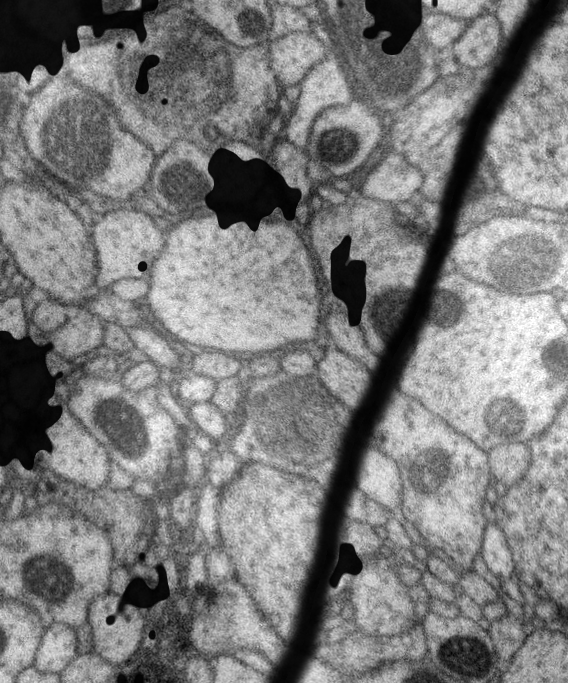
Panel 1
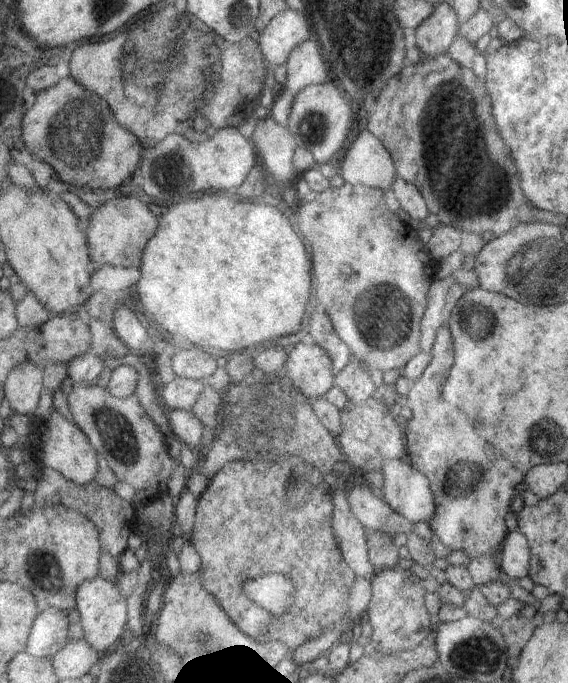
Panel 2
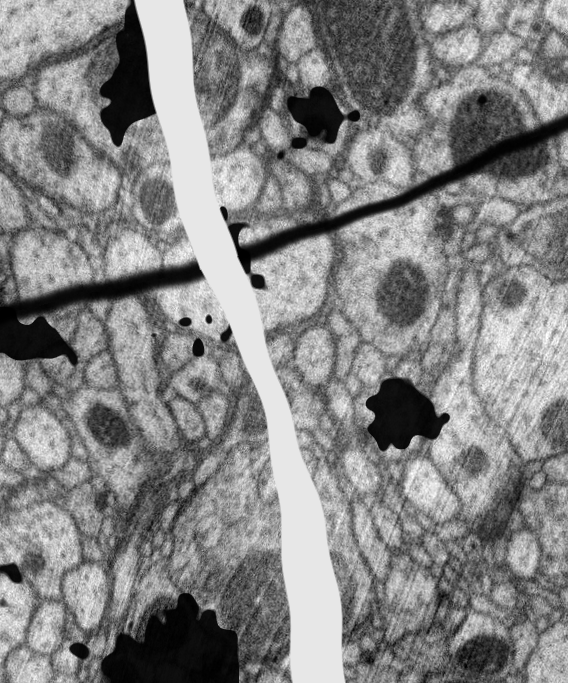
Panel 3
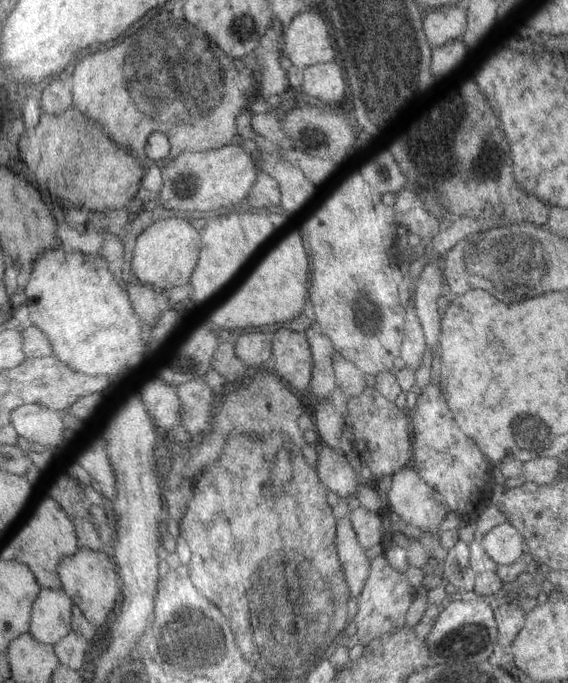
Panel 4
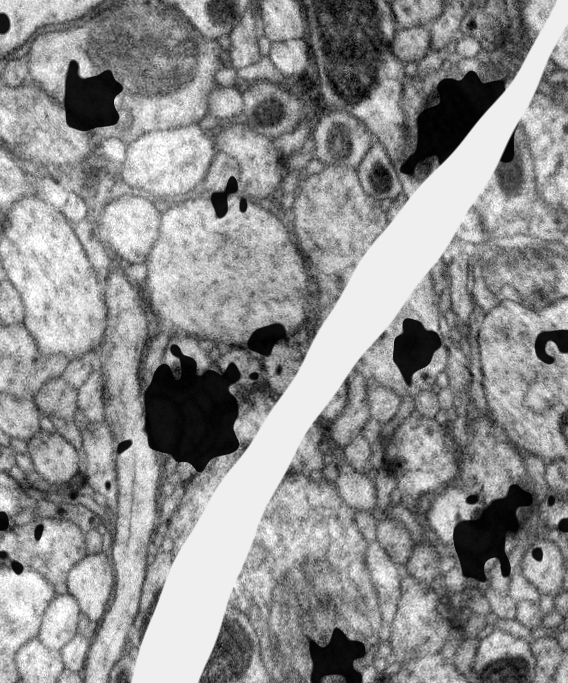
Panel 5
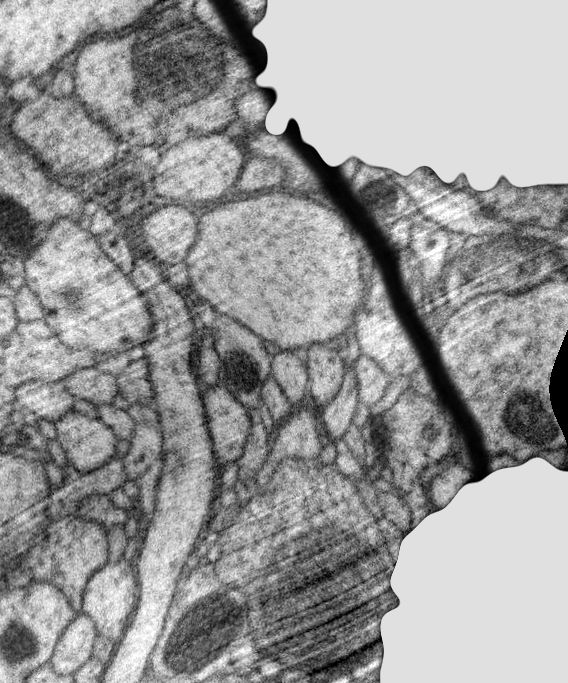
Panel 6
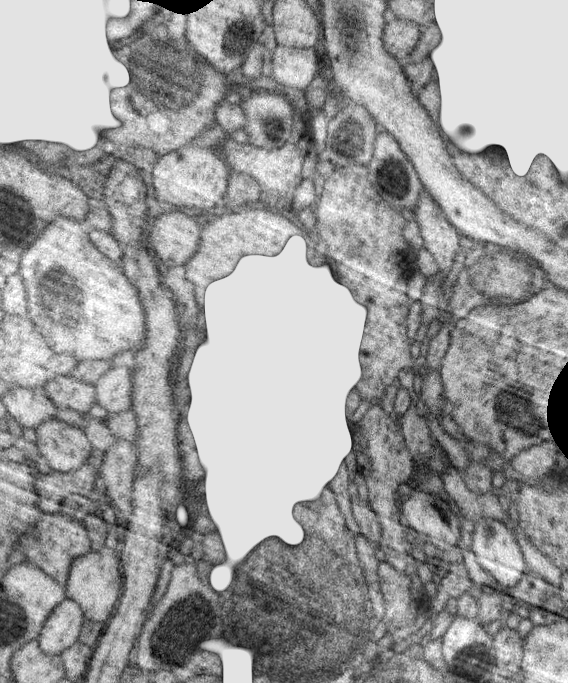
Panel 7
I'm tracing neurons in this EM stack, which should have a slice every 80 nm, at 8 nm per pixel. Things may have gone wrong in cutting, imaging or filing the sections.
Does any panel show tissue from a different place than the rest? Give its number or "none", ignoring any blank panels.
none

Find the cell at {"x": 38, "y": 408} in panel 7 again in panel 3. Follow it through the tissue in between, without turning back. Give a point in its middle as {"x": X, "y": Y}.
{"x": 2, "y": 379}

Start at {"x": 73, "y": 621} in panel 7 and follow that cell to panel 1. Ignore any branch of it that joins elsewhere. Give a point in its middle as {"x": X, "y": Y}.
{"x": 59, "y": 648}

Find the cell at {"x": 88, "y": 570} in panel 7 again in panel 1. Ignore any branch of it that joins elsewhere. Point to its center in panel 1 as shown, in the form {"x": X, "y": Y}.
{"x": 118, "y": 628}

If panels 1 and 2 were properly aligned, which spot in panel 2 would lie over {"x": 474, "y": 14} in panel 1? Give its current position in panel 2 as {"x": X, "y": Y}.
{"x": 434, "y": 2}

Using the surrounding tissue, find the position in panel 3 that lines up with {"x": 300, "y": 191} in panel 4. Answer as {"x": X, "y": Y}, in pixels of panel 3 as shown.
{"x": 300, "y": 186}

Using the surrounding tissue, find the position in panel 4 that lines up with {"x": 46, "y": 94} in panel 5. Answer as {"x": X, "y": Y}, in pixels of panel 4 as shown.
{"x": 87, "y": 125}

